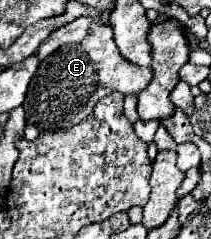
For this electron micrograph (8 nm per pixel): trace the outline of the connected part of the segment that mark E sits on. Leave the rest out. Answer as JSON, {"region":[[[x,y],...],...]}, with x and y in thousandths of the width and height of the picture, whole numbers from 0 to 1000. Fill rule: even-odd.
{"region":[[[460,79],[422,113],[422,138],[384,180],[280,197],[185,272],[175,305],[137,347],[128,406],[109,431],[128,515],[166,523],[185,548],[327,540],[384,498],[403,498],[441,464],[450,431],[498,397],[536,381],[564,381],[583,397],[659,389],[716,347],[716,331],[716,289],[659,280],[583,247],[583,230],[545,197],[526,105]]]}

